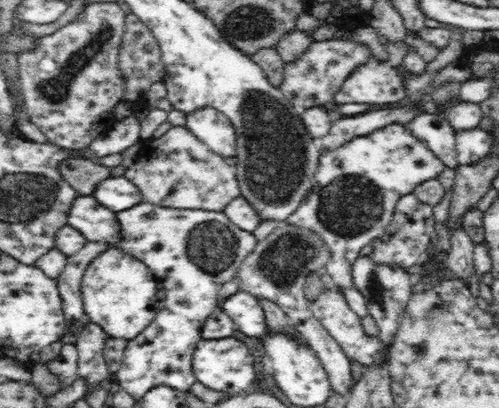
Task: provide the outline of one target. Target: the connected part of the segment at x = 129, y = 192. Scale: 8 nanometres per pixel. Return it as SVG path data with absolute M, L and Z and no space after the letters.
M125 176L106 178L92 195L99 204L117 213L143 202L139 188Z

